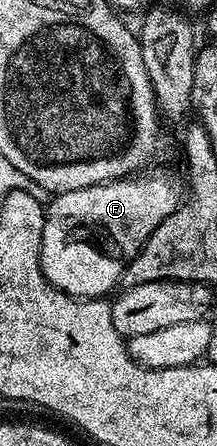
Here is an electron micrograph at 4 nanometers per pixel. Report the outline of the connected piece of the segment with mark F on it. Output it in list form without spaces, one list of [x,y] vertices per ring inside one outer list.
[[[150,173],[123,177],[121,181],[109,181],[107,185],[80,187],[80,191],[68,191],[57,194],[51,205],[45,206],[44,239],[40,247],[40,267],[60,291],[73,297],[105,298],[106,292],[121,282],[128,263],[144,247],[148,235],[177,211],[180,204],[180,193],[174,181],[166,173]]]

